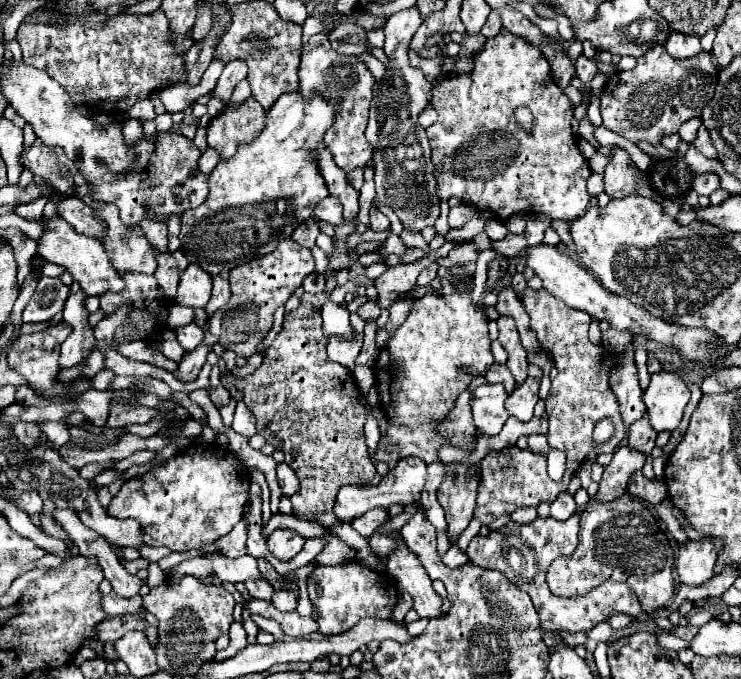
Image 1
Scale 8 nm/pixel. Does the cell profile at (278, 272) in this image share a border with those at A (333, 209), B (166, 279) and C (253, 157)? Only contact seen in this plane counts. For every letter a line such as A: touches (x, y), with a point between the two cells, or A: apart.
A: apart
B: apart
C: touches (258, 256)

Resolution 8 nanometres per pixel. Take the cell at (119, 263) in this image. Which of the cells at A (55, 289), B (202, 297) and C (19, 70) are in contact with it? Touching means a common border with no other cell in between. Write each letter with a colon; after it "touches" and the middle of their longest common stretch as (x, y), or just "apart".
A: apart
B: apart
C: touches (120, 217)

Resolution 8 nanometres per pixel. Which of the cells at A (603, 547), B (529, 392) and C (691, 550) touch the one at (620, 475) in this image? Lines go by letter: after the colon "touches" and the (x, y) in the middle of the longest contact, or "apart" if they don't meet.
A: touches (608, 501)
B: apart
C: apart

